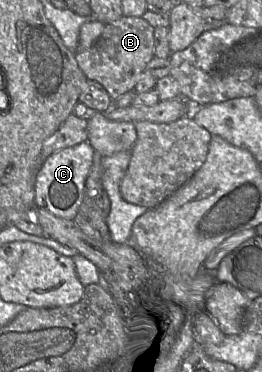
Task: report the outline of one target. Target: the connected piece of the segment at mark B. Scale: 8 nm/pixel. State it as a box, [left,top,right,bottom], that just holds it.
[75,16,154,100]

